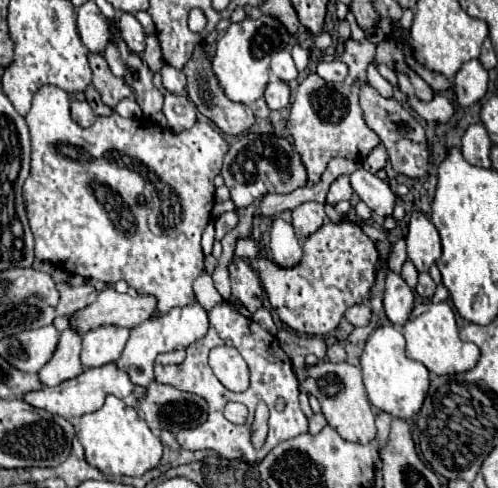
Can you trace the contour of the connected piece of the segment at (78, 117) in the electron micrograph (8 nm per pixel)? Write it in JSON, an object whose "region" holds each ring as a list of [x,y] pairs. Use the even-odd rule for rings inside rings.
{"region":[[[77,99],[71,101],[71,117],[83,129],[85,127],[91,127],[95,123],[95,119],[97,119],[97,115],[89,107],[89,103],[87,101],[77,101]]]}

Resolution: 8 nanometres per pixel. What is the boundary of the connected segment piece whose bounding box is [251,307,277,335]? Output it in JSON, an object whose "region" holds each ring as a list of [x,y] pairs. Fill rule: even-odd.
{"region":[[[259,307],[253,315],[251,315],[251,319],[253,321],[257,321],[265,331],[269,331],[269,333],[277,333],[277,327],[275,327],[275,323],[273,323],[273,317],[271,317],[271,313],[269,313],[269,309],[265,309],[265,307]]]}

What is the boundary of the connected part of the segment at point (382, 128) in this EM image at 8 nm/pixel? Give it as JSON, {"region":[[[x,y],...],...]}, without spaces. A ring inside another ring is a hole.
{"region":[[[371,85],[363,87],[363,91],[361,91],[361,109],[363,109],[367,125],[379,135],[381,143],[385,145],[385,149],[389,153],[391,167],[397,173],[401,173],[405,177],[411,177],[411,179],[423,177],[429,169],[429,149],[427,149],[425,131],[415,121],[415,117],[407,109],[403,109],[397,99],[381,97],[379,91],[373,89]]]}

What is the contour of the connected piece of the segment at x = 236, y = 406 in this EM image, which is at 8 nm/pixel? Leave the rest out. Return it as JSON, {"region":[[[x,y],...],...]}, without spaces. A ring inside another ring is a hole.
{"region":[[[229,403],[225,407],[225,417],[235,425],[243,425],[247,419],[247,407],[243,407],[241,403]]]}

